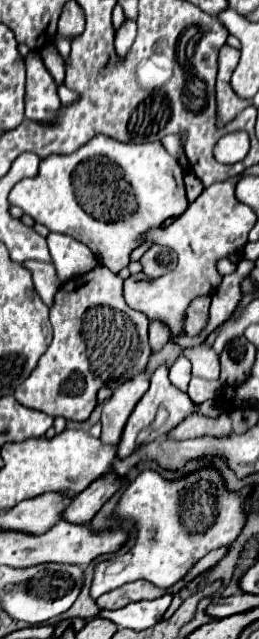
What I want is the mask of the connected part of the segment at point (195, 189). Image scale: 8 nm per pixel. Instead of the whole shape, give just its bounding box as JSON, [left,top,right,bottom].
[184,170,204,203]

